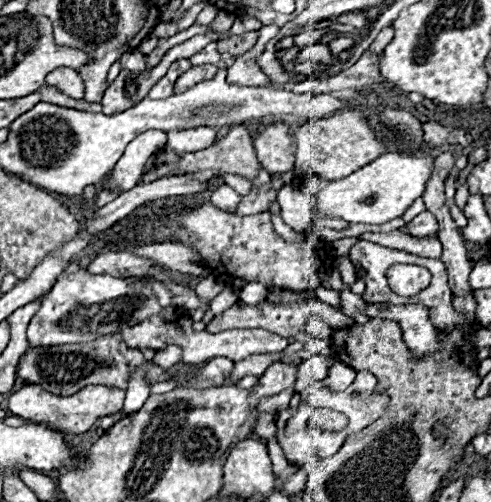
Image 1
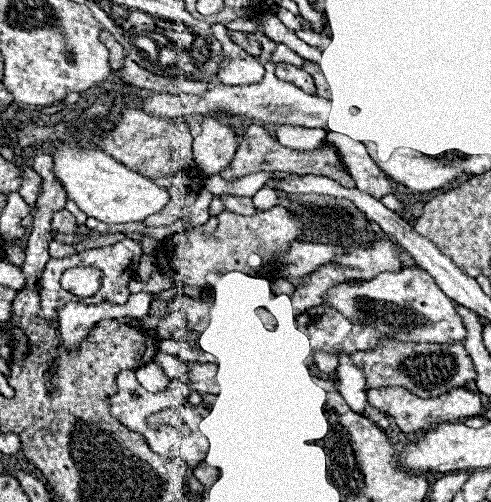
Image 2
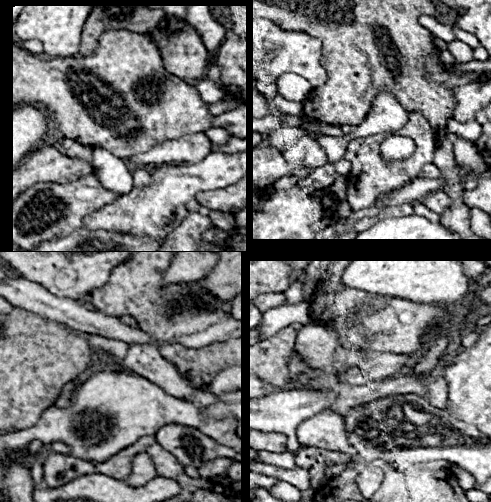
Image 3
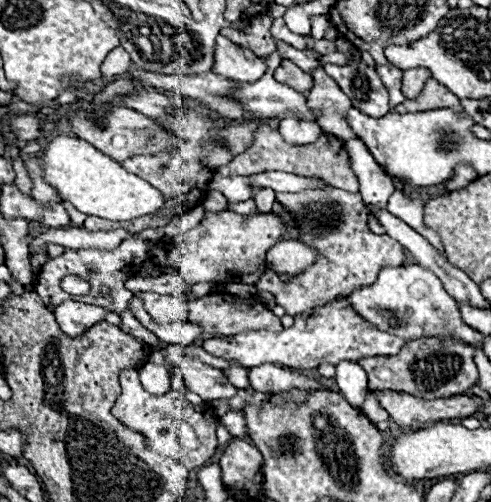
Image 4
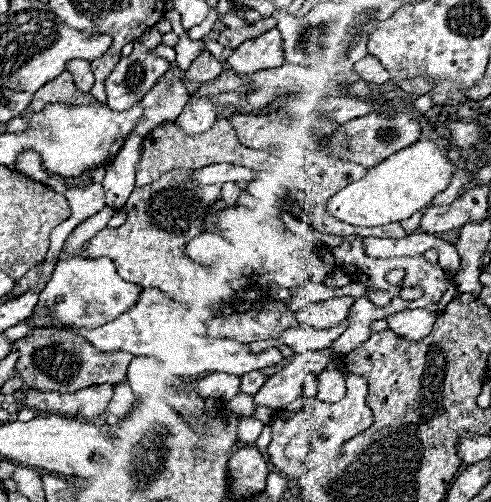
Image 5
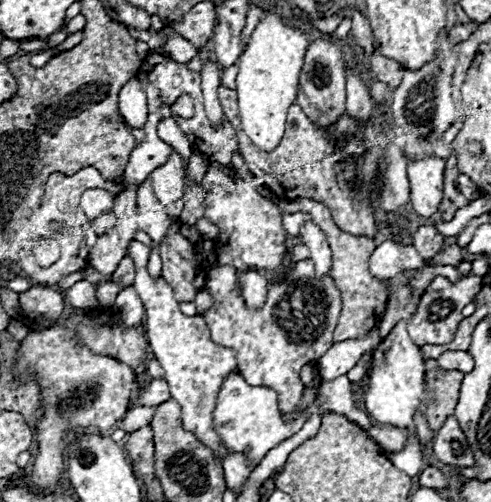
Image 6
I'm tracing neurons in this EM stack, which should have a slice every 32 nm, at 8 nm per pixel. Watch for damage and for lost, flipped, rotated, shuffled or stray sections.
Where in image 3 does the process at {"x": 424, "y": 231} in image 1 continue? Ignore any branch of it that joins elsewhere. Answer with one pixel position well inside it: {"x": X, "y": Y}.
{"x": 437, "y": 200}

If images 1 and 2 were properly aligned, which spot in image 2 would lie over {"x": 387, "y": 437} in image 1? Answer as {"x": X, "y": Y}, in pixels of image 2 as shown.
{"x": 103, "y": 437}

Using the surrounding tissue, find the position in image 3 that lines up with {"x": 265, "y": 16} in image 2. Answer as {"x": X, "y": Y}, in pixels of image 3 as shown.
{"x": 315, "y": 487}

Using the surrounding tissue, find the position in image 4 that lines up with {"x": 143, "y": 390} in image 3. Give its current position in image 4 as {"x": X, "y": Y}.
{"x": 386, "y": 156}

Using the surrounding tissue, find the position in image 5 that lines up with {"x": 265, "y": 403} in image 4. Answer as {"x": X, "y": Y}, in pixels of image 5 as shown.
{"x": 221, "y": 410}

